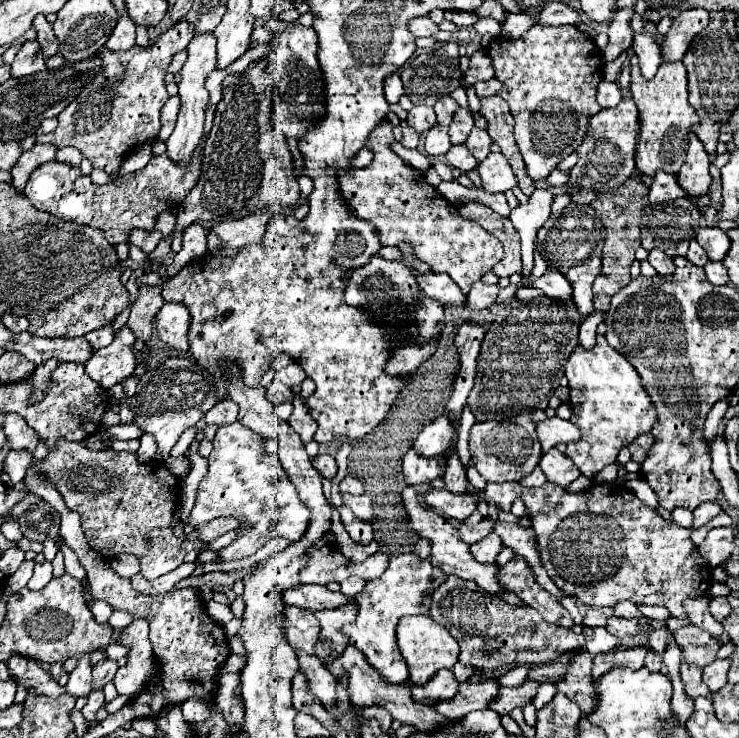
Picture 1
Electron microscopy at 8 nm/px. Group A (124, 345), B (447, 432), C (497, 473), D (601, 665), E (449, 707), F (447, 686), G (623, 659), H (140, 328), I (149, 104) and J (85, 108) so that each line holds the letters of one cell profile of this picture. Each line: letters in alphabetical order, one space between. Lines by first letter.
A
B
C
D G
E
F
H
I J

